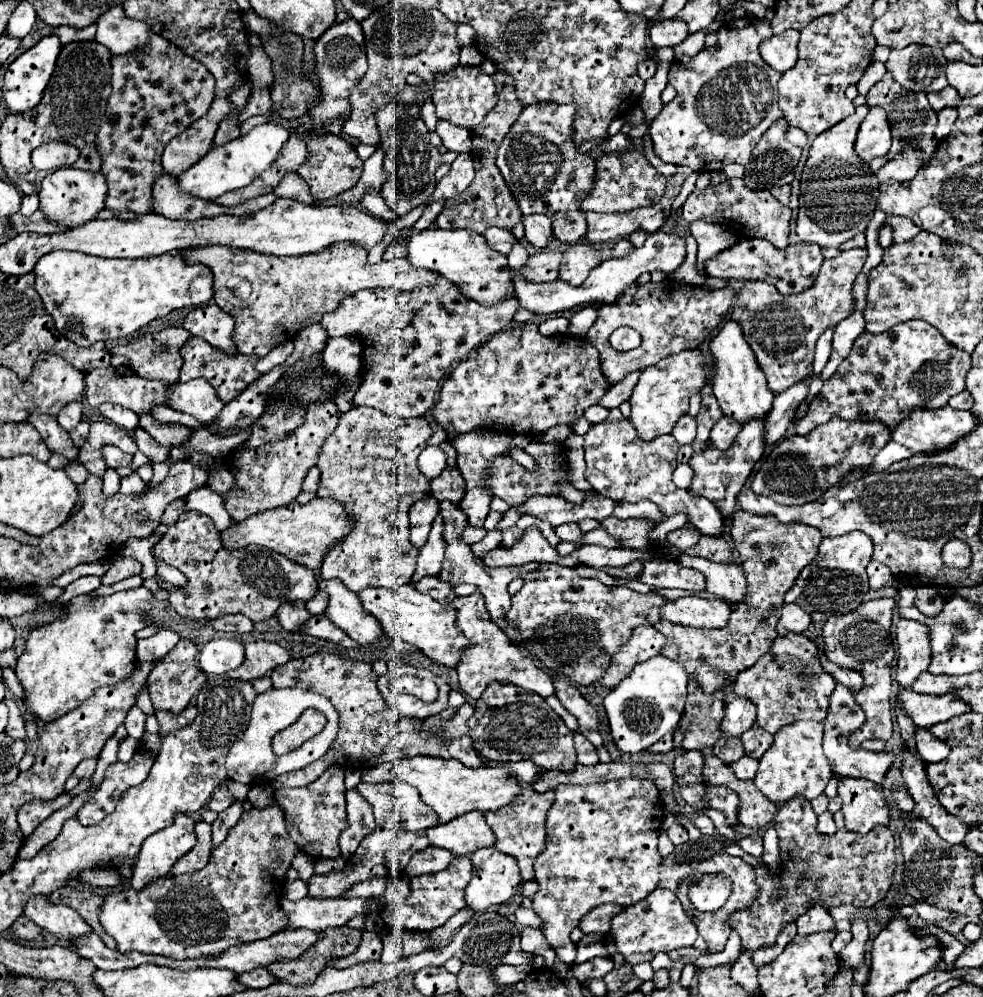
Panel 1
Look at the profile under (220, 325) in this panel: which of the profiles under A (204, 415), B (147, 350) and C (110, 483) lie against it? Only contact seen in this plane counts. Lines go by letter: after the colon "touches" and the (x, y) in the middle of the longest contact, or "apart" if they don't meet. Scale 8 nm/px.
A: apart
B: touches (186, 329)
C: apart

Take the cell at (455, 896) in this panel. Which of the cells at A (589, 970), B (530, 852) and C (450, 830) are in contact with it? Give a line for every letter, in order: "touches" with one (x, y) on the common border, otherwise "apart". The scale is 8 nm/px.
A: apart
B: apart
C: touches (461, 856)

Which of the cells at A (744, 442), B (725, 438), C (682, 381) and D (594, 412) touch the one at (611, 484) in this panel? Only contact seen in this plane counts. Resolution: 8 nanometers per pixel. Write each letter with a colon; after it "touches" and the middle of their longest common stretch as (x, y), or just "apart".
A: touches (707, 499)
B: apart
C: touches (644, 439)
D: touches (603, 419)

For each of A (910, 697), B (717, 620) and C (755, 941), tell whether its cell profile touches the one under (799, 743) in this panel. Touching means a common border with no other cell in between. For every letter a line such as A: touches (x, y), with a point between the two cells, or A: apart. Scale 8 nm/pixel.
A: apart
B: apart
C: touches (794, 797)

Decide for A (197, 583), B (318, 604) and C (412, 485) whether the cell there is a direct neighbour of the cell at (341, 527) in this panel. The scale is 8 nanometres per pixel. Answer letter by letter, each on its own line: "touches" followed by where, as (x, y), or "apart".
A: touches (266, 548)
B: apart
C: touches (344, 535)

